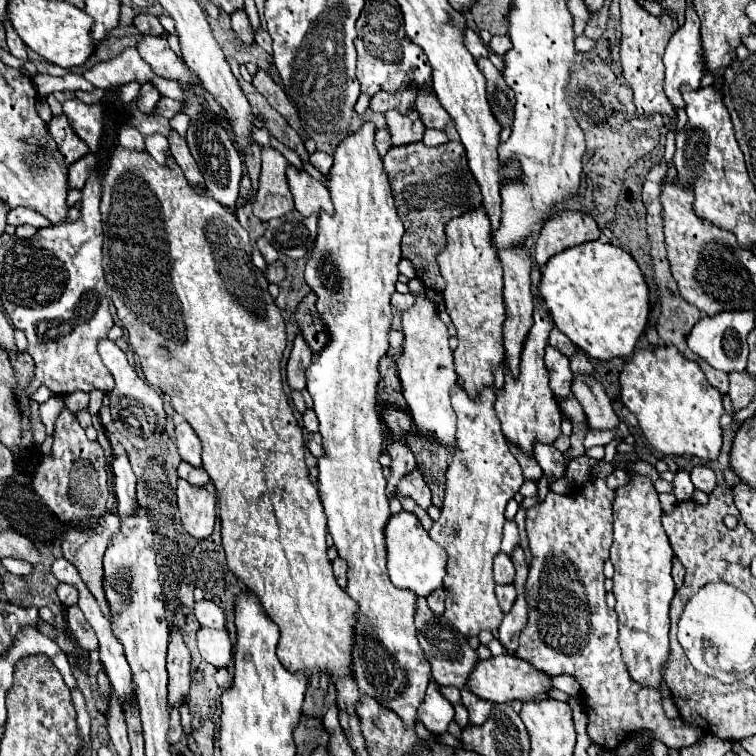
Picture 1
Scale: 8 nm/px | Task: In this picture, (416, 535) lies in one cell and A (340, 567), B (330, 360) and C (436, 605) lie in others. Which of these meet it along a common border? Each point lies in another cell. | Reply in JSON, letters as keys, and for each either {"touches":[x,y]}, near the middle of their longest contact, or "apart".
{"A":"apart","B":{"touches":[386,564]},"C":{"touches":[433,591]}}

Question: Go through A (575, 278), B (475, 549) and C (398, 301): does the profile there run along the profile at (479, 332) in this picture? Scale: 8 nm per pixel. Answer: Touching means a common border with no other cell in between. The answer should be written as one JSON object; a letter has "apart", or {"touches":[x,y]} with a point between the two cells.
{"A":"apart","B":{"touches":[468,392]},"C":"apart"}

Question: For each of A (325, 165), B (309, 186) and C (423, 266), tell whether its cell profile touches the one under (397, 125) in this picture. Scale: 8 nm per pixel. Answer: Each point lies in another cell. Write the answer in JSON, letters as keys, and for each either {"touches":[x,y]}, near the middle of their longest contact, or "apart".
{"A":"apart","B":"apart","C":{"touches":[406,144]}}

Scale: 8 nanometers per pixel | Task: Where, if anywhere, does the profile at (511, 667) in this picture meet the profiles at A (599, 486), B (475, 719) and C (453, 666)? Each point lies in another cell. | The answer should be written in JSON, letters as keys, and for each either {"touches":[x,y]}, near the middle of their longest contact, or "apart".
{"A":{"touches":[533,665]},"B":{"touches":[478,696]},"C":{"touches":[469,673]}}

